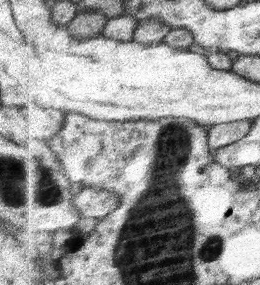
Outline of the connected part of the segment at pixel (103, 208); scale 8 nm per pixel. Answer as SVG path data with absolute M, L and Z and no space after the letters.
M86 188L76 195L76 209L83 217L99 220L122 207L120 195L100 188Z

